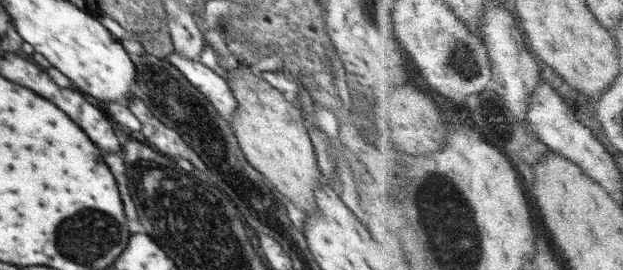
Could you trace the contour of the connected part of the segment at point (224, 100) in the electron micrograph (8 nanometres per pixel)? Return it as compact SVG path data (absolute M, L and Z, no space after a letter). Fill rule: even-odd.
M175 52L167 56L165 62L175 66L201 94L205 95L225 120L228 122L232 120L238 108L238 102L223 77L217 75L205 64L190 58L183 58L181 54Z

